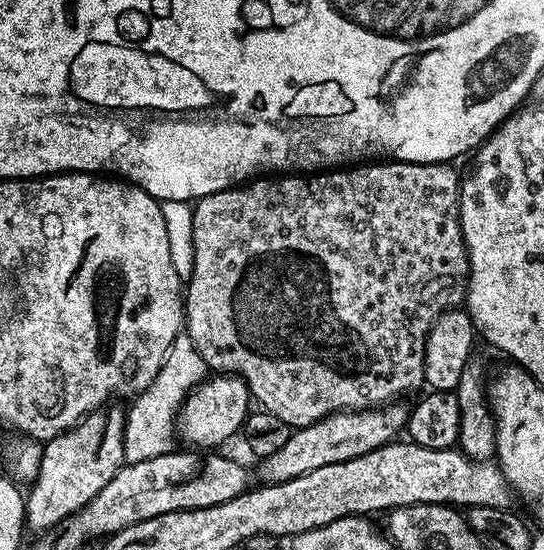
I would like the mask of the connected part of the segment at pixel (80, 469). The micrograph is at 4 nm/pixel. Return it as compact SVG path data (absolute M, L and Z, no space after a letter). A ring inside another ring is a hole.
M109 407L107 411L97 410L88 413L73 428L66 429L62 434L58 434L43 445L41 464L38 466L35 480L30 484L32 493L29 491L26 496L26 528L29 533L51 533L68 517L74 515L78 510L82 510L82 506L90 503L102 490L102 486L106 486L106 482L110 482L110 478L114 478L116 471L124 467L123 428L126 412L123 407L121 409L111 408Z

